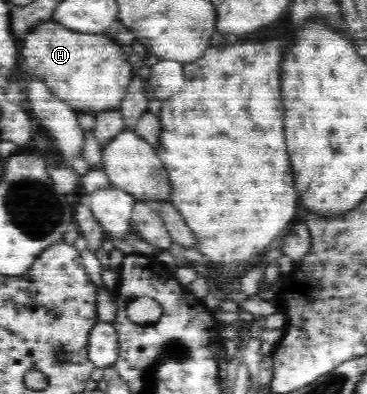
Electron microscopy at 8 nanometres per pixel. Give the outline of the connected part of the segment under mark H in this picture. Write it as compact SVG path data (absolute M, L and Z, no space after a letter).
M43 22L33 26L33 30L23 38L22 64L25 64L27 74L36 78L45 76L42 81L55 90L55 96L69 102L71 108L95 115L116 109L123 102L125 94L128 94L134 77L123 48L101 34L69 32L69 28L61 28L61 24Z

